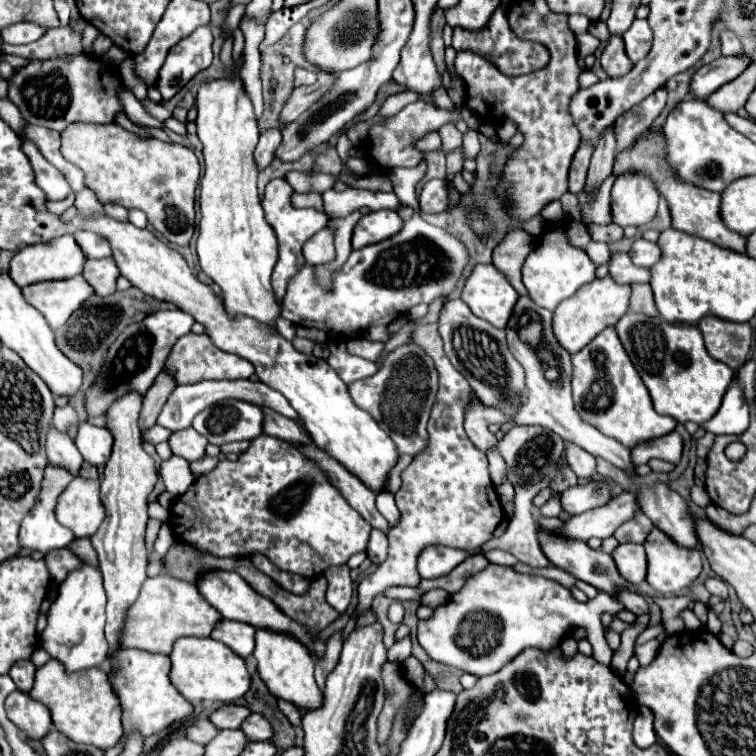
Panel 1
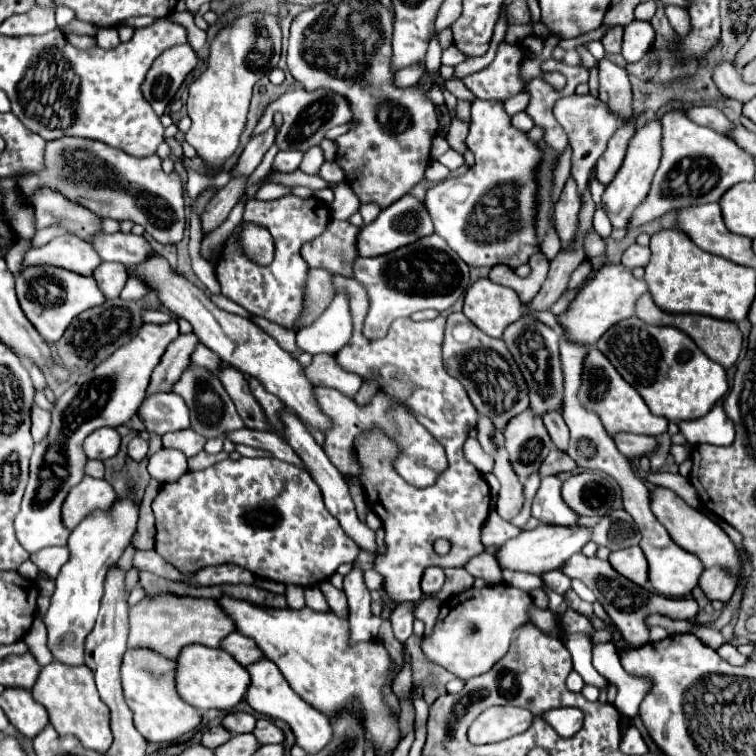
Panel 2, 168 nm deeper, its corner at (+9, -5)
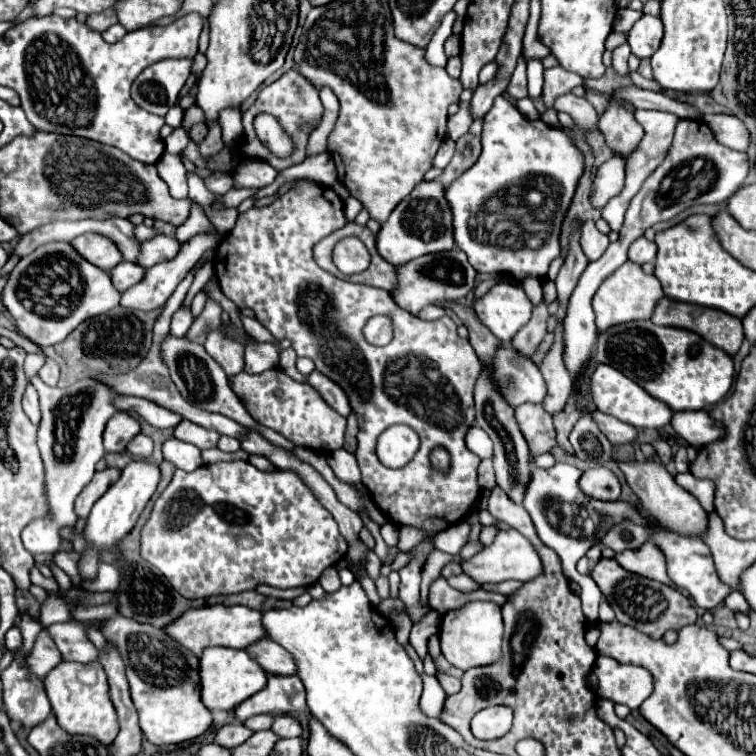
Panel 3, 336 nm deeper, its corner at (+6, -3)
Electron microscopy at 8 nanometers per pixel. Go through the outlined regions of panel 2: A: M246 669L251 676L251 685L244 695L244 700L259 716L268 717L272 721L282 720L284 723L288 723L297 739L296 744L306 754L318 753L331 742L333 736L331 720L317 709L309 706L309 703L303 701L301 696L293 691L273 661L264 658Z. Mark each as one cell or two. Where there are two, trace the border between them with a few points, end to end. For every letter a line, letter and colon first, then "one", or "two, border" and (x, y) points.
A: one

